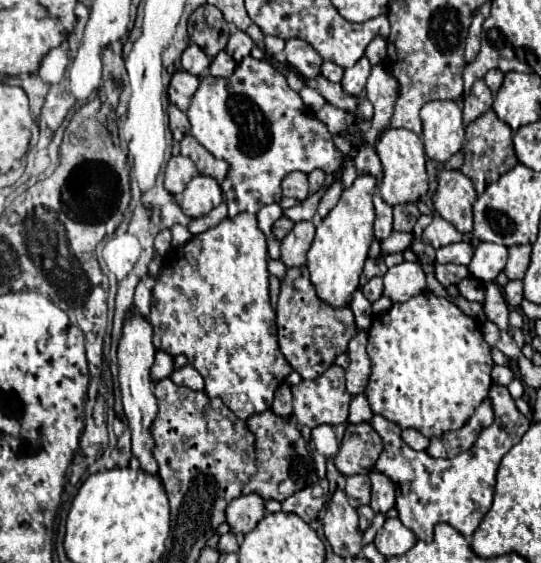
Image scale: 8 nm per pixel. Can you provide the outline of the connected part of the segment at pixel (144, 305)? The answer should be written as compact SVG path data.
M144 277L140 281L140 285L136 287L136 295L134 295L134 307L140 313L140 317L144 317L144 319L148 319L148 315L150 315L150 291L146 287L146 279L148 277Z

